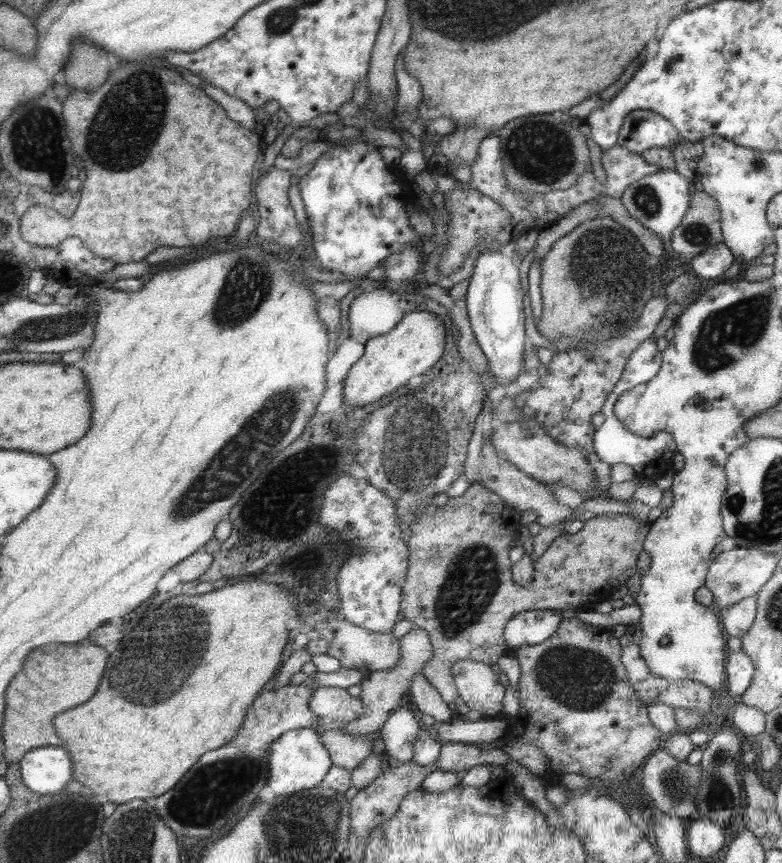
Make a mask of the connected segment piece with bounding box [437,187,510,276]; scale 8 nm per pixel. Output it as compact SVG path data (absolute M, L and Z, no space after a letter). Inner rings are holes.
M455 187L440 196L443 209L447 213L445 226L446 248L437 262L437 274L448 276L456 272L465 261L467 252L471 251L483 236L494 236L510 223L510 215L499 204L473 190Z

